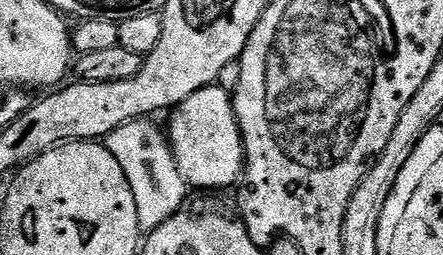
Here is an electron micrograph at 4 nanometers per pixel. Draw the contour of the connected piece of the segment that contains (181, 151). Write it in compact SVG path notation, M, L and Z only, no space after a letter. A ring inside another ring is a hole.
M220 84L208 85L195 91L168 114L167 136L173 158L183 179L197 189L225 189L242 180L245 168L245 148L237 126L230 90L220 89Z

